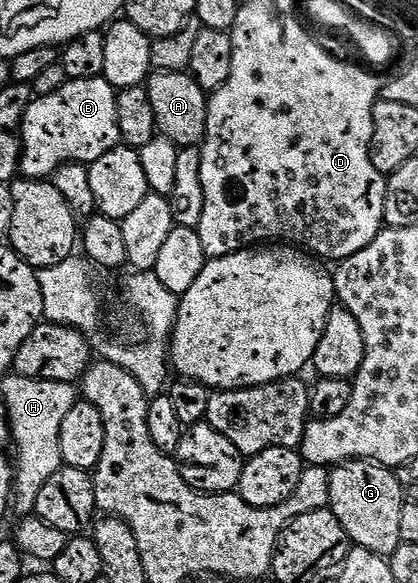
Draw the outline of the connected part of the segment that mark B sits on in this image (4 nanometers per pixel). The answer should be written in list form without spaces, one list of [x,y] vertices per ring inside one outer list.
[[[106,78],[69,79],[59,90],[35,97],[20,127],[23,178],[49,179],[64,164],[89,164],[122,142],[116,116],[118,95]]]

